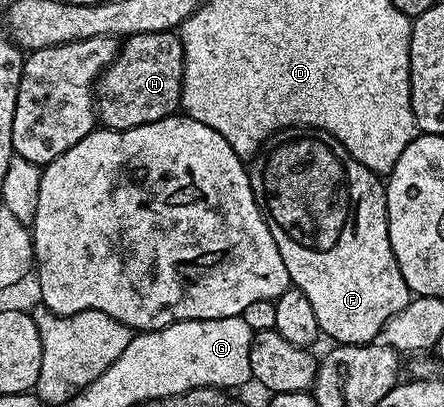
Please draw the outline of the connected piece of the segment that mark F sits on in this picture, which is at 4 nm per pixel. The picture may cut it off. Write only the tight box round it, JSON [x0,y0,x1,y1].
[249,128,413,346]

